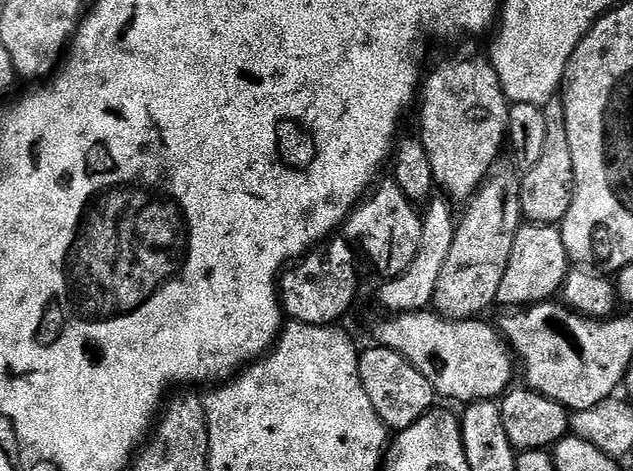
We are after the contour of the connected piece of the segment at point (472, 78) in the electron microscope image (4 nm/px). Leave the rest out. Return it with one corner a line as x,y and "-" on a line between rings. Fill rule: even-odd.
445,58
433,71
424,75
419,86
419,106
421,102
421,131
419,137
431,160
434,183
440,193
454,203
468,203
476,194
485,177
498,165
497,158
503,154
509,128
510,101
506,98
501,81
492,65
481,58

